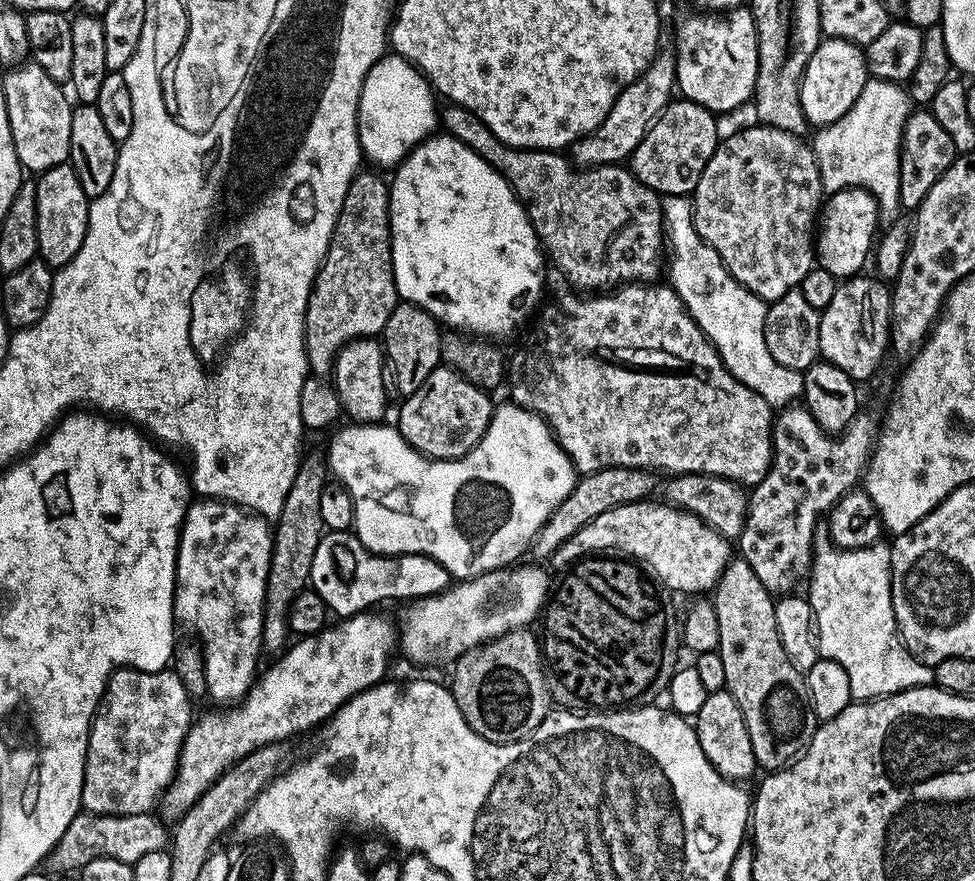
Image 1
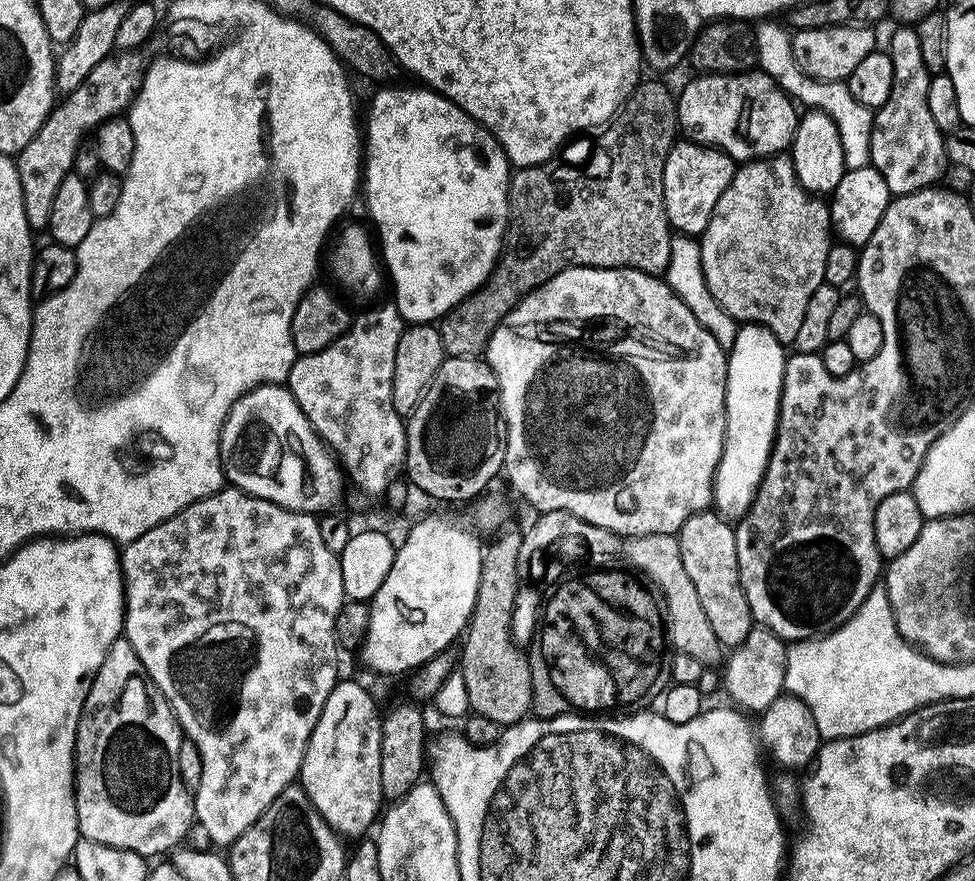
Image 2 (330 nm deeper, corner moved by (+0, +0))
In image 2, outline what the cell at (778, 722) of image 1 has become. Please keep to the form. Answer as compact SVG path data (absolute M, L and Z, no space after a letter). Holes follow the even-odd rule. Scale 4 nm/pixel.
M705 510L685 520L678 539L686 574L690 574L694 590L698 590L698 599L702 601L702 610L706 610L710 626L714 626L714 634L725 649L735 650L754 627L752 611L740 585L735 527L715 511Z

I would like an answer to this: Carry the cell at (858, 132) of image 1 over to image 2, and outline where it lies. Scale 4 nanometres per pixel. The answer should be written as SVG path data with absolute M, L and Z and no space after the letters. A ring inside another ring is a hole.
M772 22L757 23L760 25L757 26L756 32L754 31L754 56L758 61L759 71L774 78L781 88L790 90L791 95L801 105L804 103L808 104L804 106L826 106L828 115L838 126L845 169L869 167L872 158L870 138L872 137L873 109L862 106L862 102L855 100L850 94L847 83L839 80L816 80L813 76L808 76L802 72L792 53L792 36L789 29L784 24L785 29L780 24L768 23Z

